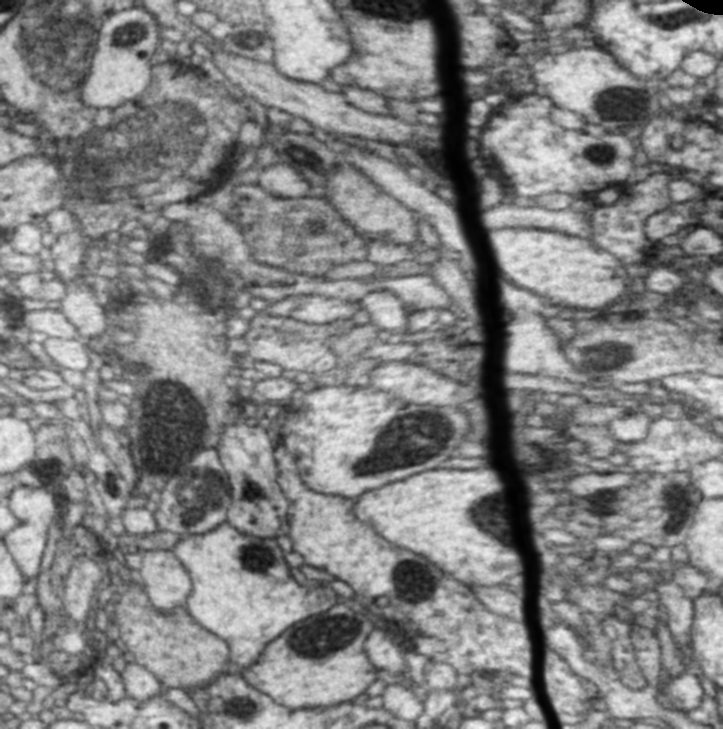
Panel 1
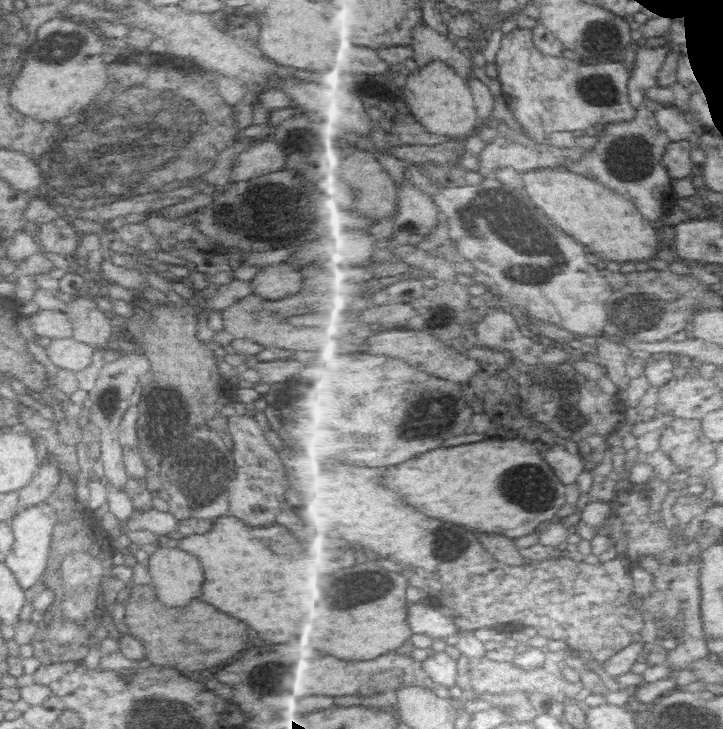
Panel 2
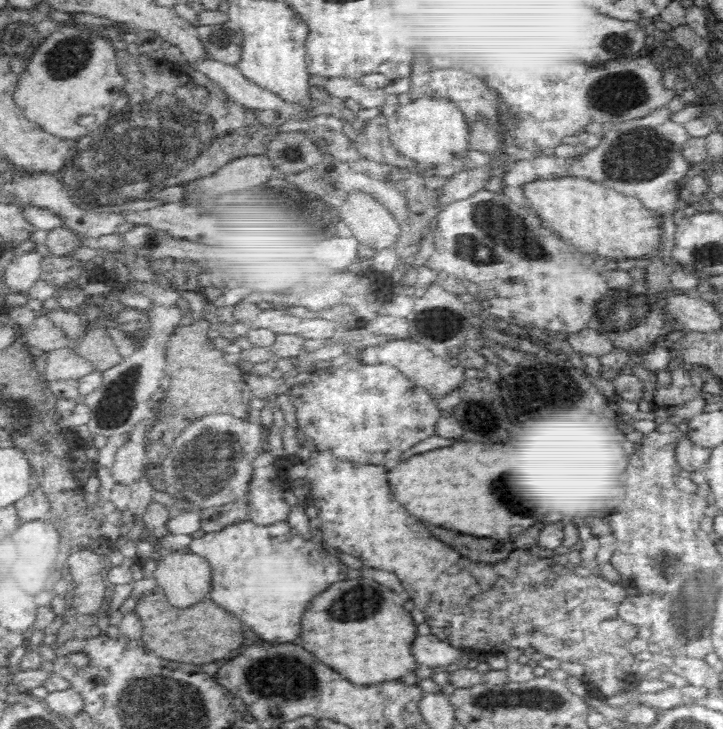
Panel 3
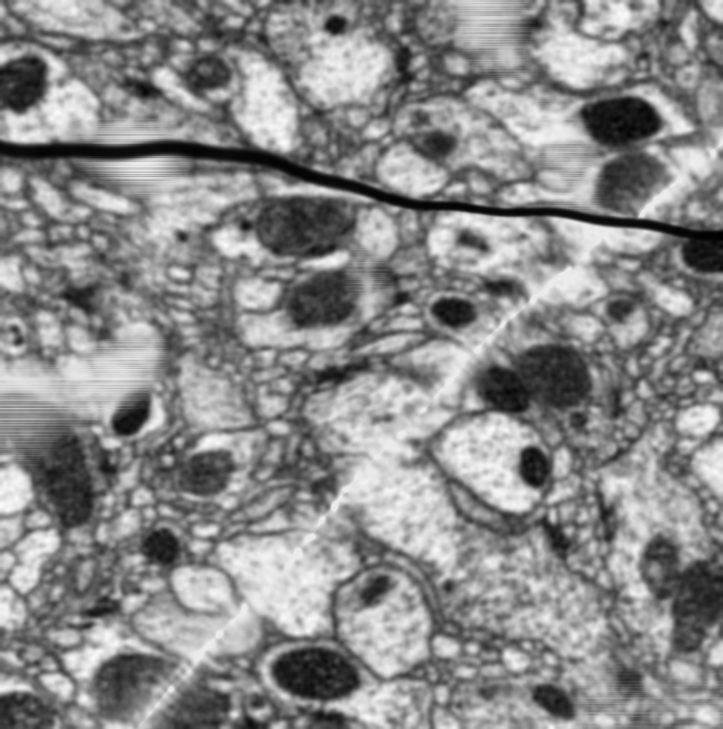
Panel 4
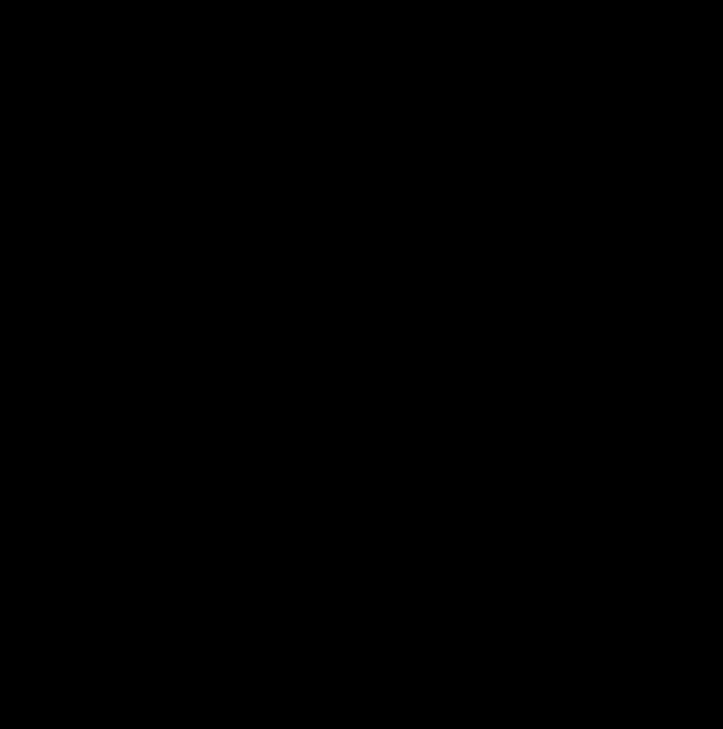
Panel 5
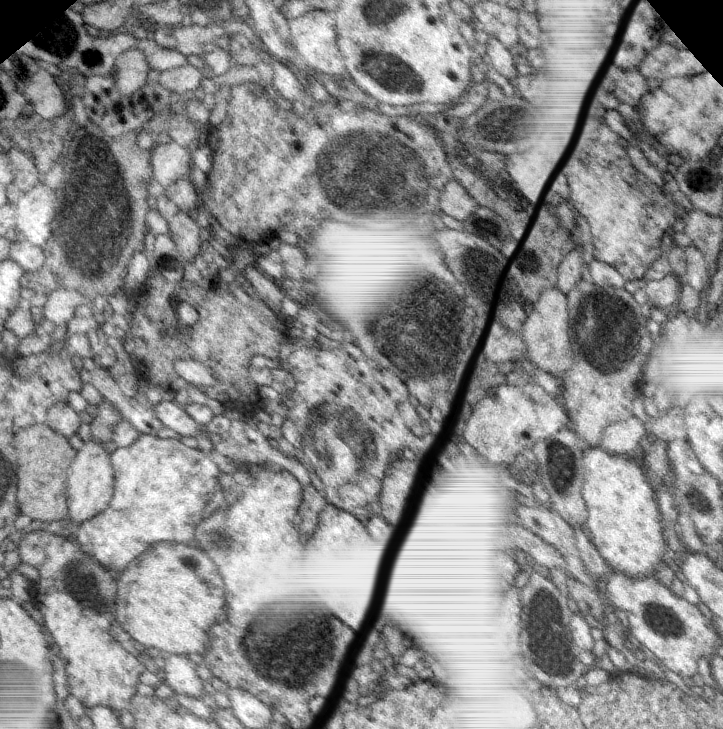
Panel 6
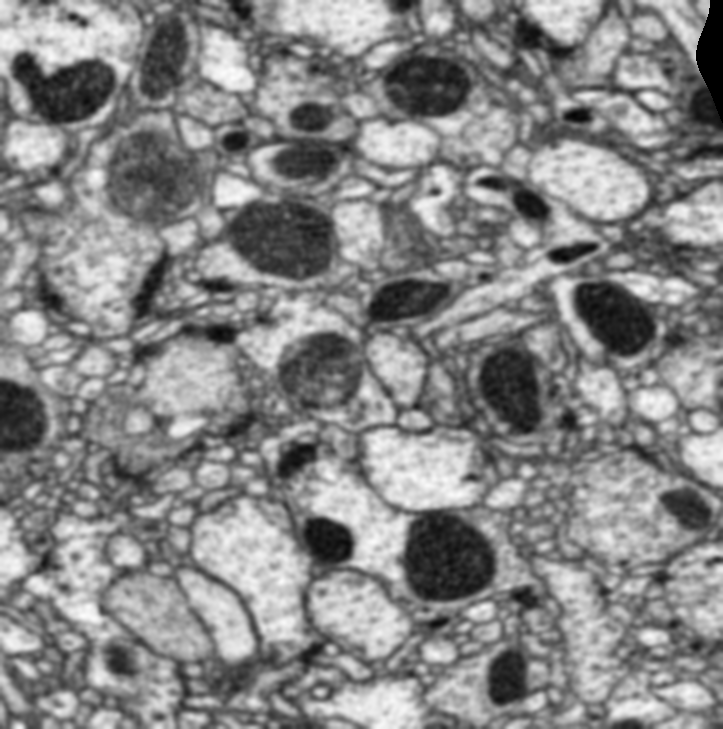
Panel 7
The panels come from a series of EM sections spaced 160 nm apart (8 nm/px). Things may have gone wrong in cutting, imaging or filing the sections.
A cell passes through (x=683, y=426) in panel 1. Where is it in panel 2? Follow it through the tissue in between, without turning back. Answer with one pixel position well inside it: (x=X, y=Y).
(x=689, y=397)

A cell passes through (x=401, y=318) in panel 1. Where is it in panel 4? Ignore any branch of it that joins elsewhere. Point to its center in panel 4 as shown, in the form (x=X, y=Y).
(x=338, y=259)

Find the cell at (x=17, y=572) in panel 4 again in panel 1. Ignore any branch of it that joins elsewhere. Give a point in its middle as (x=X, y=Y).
(x=34, y=511)

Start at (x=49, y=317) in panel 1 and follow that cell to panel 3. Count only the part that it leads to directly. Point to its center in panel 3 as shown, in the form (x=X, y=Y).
(x=43, y=334)

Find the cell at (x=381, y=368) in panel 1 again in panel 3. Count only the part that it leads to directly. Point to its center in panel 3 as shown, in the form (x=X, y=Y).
(x=417, y=363)

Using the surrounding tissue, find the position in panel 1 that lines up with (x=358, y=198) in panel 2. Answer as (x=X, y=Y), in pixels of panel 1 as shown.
(x=385, y=250)

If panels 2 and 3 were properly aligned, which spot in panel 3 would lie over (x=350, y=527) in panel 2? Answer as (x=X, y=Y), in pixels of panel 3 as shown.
(x=352, y=530)

